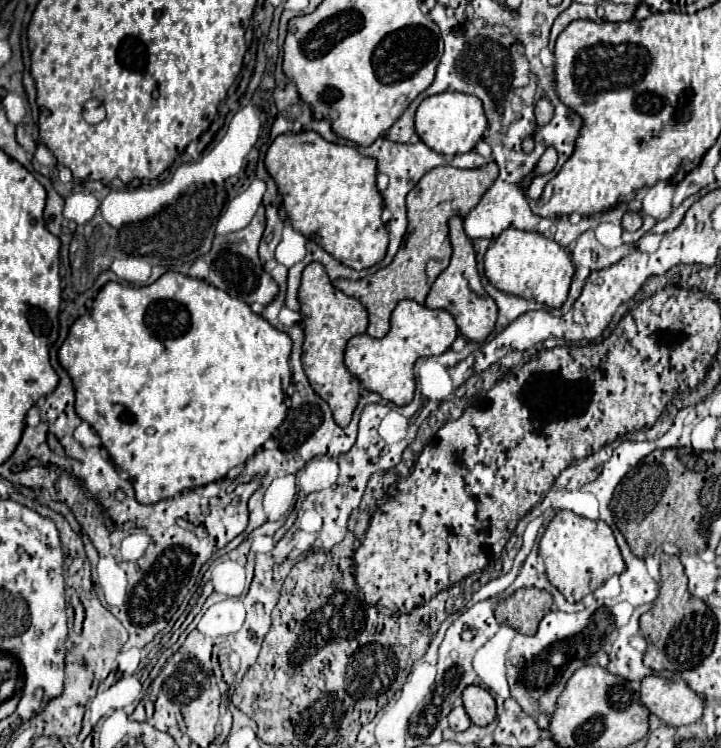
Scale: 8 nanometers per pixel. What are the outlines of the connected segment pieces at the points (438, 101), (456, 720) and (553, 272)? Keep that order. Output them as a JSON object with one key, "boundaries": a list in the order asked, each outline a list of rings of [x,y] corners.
{"boundaries":[[[[443,92],[425,98],[415,114],[415,132],[431,150],[437,154],[465,154],[475,148],[475,144],[483,138],[487,128],[487,120],[483,114],[483,106],[479,98],[461,94],[461,92]]],[[[461,702],[455,704],[455,708],[451,710],[451,714],[449,714],[449,726],[455,732],[463,732],[463,730],[467,730],[471,726],[471,720],[469,720],[469,716],[467,716],[467,712],[465,712],[465,708],[463,708]]],[[[509,228],[499,238],[495,238],[485,252],[485,276],[497,290],[503,290],[505,294],[519,294],[519,298],[531,298],[549,308],[563,306],[573,272],[575,266],[569,252],[555,240],[537,232]]]]}

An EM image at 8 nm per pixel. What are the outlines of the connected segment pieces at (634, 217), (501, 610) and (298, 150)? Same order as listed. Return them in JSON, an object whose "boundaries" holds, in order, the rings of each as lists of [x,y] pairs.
{"boundaries":[[[[627,212],[625,216],[623,216],[623,220],[621,220],[621,226],[623,226],[623,230],[627,230],[627,232],[635,232],[635,230],[639,230],[641,228],[641,216],[639,214],[635,214],[635,212]]],[[[521,588],[495,608],[495,618],[501,624],[515,628],[521,634],[535,634],[541,618],[551,610],[553,596],[539,588]]],[[[315,132],[283,134],[265,154],[265,168],[279,188],[291,226],[317,242],[341,264],[363,270],[385,258],[389,234],[381,222],[383,198],[375,186],[377,162],[361,156],[353,146],[339,146]]]]}

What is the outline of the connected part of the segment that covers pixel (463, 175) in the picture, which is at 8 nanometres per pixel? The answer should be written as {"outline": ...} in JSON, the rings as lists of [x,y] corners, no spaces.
{"outline":[[[489,162],[477,170],[459,170],[453,166],[439,166],[429,170],[417,186],[407,194],[407,234],[399,252],[387,268],[377,270],[373,276],[363,280],[333,280],[331,284],[339,288],[343,294],[357,298],[367,314],[369,326],[367,334],[373,338],[383,338],[389,332],[389,316],[397,302],[409,298],[419,304],[425,302],[435,278],[449,266],[451,258],[451,242],[449,242],[449,226],[447,220],[451,216],[467,216],[481,200],[481,196],[491,188],[499,174],[495,162]]]}

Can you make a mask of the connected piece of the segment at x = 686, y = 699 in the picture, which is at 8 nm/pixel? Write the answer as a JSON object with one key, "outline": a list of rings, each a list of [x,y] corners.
{"outline":[[[655,674],[641,680],[639,700],[651,714],[671,726],[687,726],[701,720],[705,708],[703,700],[685,682]]]}

